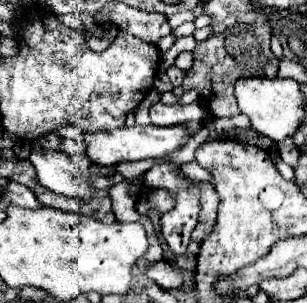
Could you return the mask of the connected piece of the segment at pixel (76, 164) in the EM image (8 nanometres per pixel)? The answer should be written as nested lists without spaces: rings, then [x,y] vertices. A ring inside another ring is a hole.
[[[34,144],[28,160],[36,168],[38,182],[44,188],[68,198],[82,196],[84,200],[88,200],[92,190],[92,186],[88,184],[90,160],[84,154],[70,156],[66,152]]]

